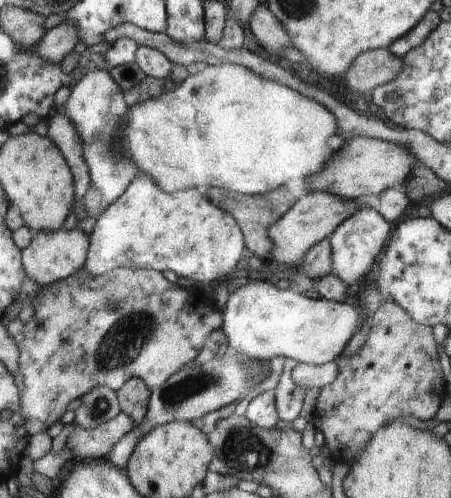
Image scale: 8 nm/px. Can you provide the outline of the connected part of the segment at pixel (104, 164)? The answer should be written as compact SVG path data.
M91 67L72 88L63 104L65 113L75 124L84 143L83 157L89 168L91 184L103 196L103 210L112 205L131 184L138 166L121 150L121 132L129 122L130 106L113 75L106 69Z

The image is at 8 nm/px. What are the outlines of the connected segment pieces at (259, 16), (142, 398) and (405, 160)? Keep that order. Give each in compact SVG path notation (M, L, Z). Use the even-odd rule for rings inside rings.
M260 6L256 9L250 21L250 28L262 48L268 52L278 52L288 46L292 46L290 35L287 35L285 28L278 23L276 17L268 8Z
M137 377L129 378L122 389L116 391L116 396L121 412L133 420L133 428L140 426L148 416L148 398L151 398L146 383Z
M357 136L350 139L349 144L346 143L339 150L333 163L330 162L320 173L314 173L308 183L308 190L309 192L330 193L341 199L352 201L360 196L379 195L394 186L403 187L416 162L418 160L414 158L414 154L410 154L410 150L406 146Z

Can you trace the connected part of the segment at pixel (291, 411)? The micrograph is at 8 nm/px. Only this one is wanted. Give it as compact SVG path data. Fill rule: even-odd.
M291 359L284 360L284 370L274 390L279 420L291 423L300 417L306 391L293 382L291 378L293 365L294 362Z

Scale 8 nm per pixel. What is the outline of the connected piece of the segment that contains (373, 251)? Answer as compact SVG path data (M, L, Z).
M363 206L352 216L345 218L341 222L340 228L329 237L333 245L334 274L342 279L347 286L360 282L370 272L388 234L390 234L390 223L386 222L380 213L372 207Z

